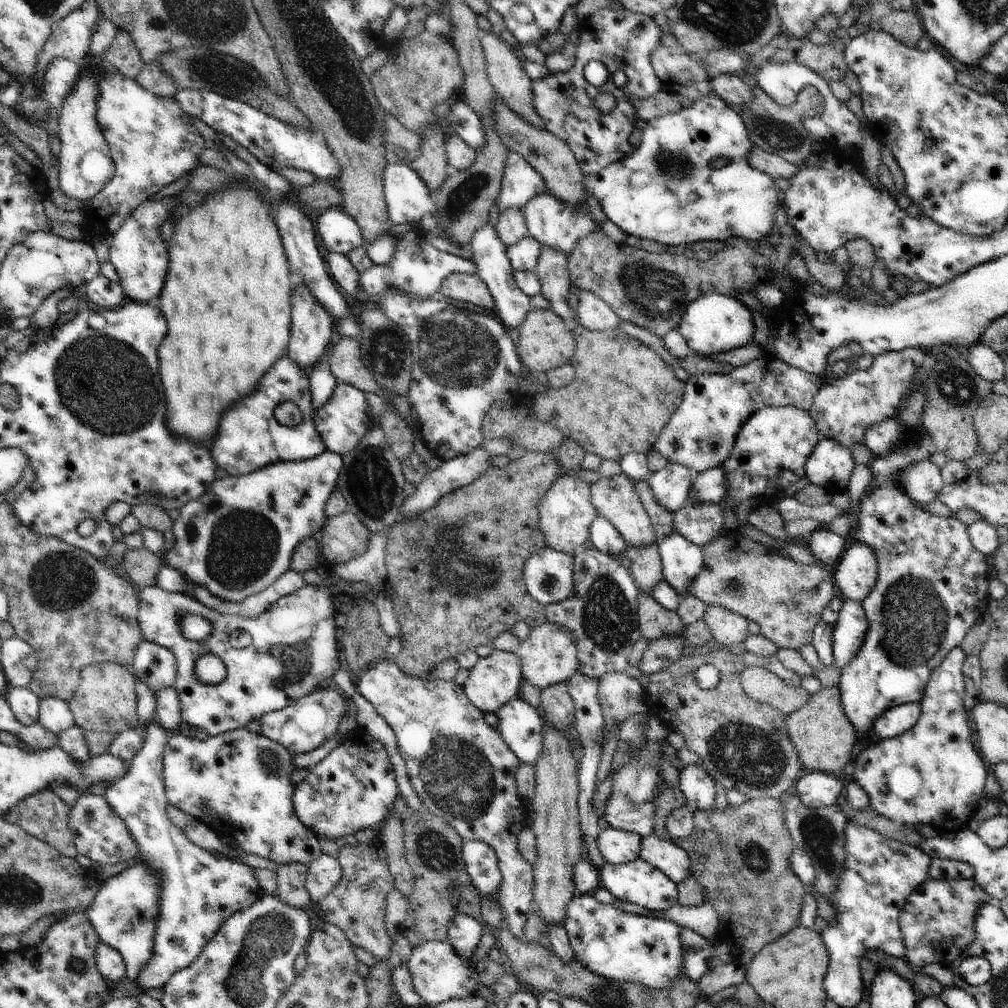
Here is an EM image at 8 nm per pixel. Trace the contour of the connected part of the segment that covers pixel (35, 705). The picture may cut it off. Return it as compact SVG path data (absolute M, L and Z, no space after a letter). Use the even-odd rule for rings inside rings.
M8 684L4 694L14 717L25 726L37 723L41 701L27 687L14 687Z

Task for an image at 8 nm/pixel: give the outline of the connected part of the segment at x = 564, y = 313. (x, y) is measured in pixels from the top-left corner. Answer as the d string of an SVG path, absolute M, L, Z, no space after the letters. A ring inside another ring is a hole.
M543 247L533 272L539 277L542 296L550 302L551 310L570 322L576 314L567 302L571 285L567 261L568 255L564 252Z

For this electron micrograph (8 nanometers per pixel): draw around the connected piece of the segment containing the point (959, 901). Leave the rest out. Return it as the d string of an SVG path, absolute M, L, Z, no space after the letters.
M928 878L920 887L917 887L908 896L899 915L899 928L905 945L905 958L909 965L916 971L919 971L922 966L932 963L949 967L949 964L973 942L975 938L974 917L983 901L992 901L991 895L982 891L974 878L943 879L940 881L932 881Z

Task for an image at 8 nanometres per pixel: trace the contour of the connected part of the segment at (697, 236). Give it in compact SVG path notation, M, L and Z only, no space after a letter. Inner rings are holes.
M713 92L698 101L693 101L690 108L682 108L680 112L666 114L659 118L650 120L642 132L642 142L637 148L633 148L624 159L618 160L606 166L598 175L586 178L585 188L588 194L592 194L602 205L604 214L616 226L620 227L628 236L644 238L669 246L692 246L696 242L728 242L732 237L748 239L750 241L762 241L771 234L772 228L776 223L776 212L783 206L782 193L777 188L774 178L749 166L747 155L753 148L753 143L749 140L749 135L737 110L728 105L722 98Z

